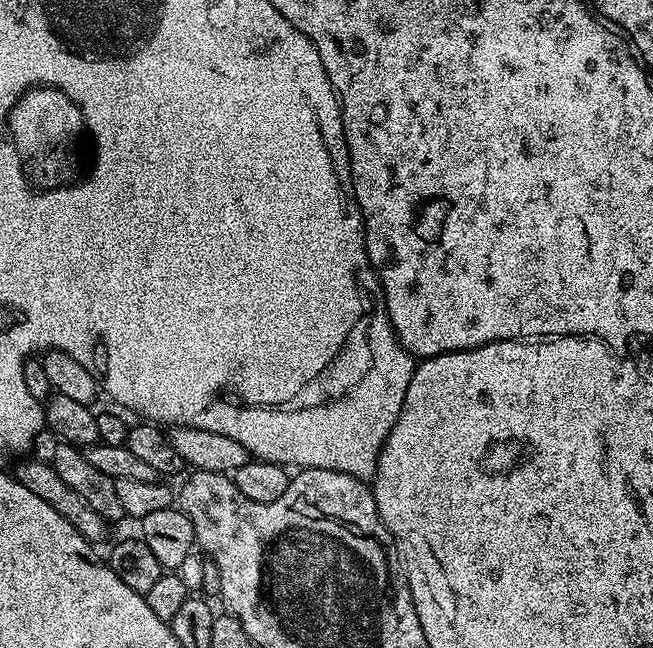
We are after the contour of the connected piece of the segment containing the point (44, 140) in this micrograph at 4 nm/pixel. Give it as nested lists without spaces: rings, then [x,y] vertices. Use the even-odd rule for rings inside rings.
[[[31,88],[12,108],[8,116],[7,135],[16,151],[26,161],[26,172],[36,184],[48,176],[46,162],[65,163],[86,127],[79,122],[78,106],[58,88]]]

